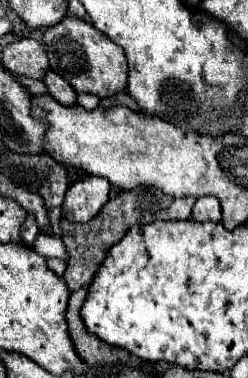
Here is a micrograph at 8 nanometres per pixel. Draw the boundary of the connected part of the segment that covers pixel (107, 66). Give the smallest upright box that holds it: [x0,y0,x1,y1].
[44,17,128,99]

